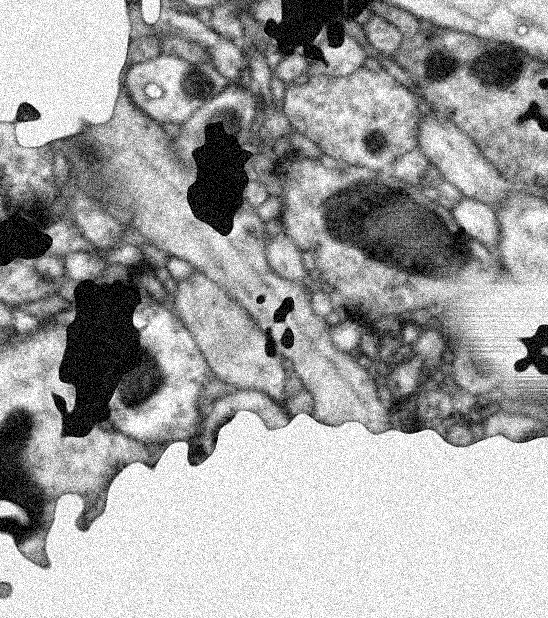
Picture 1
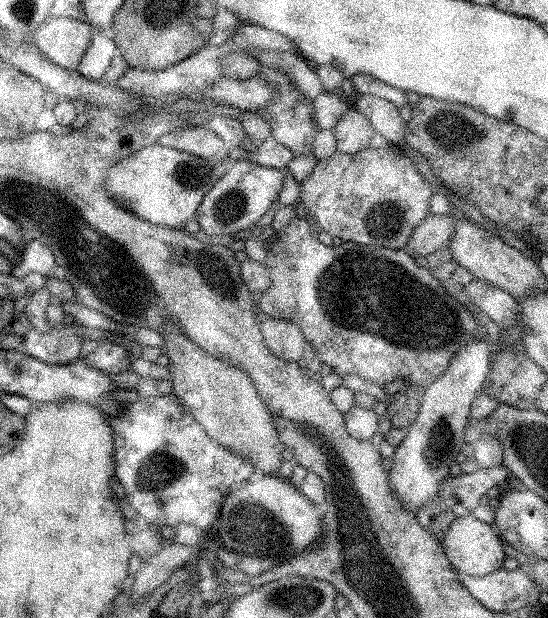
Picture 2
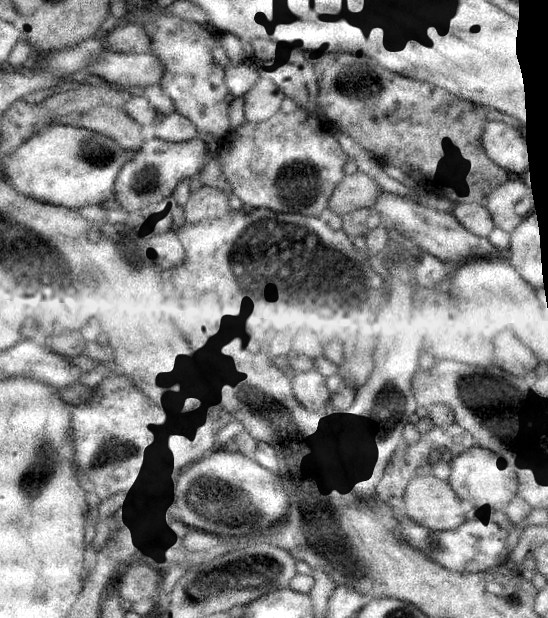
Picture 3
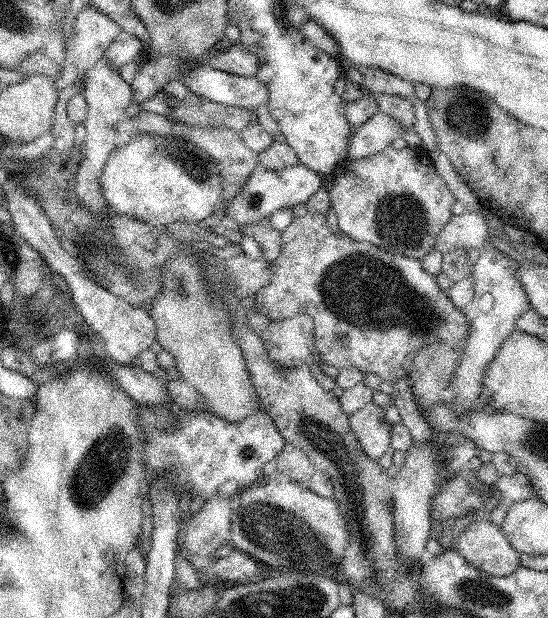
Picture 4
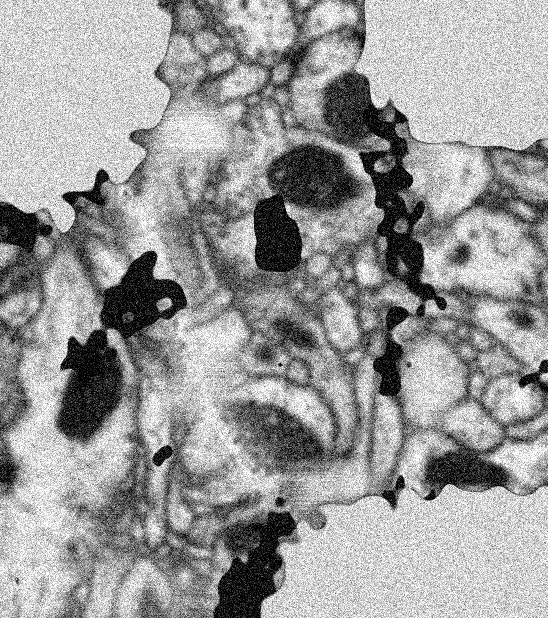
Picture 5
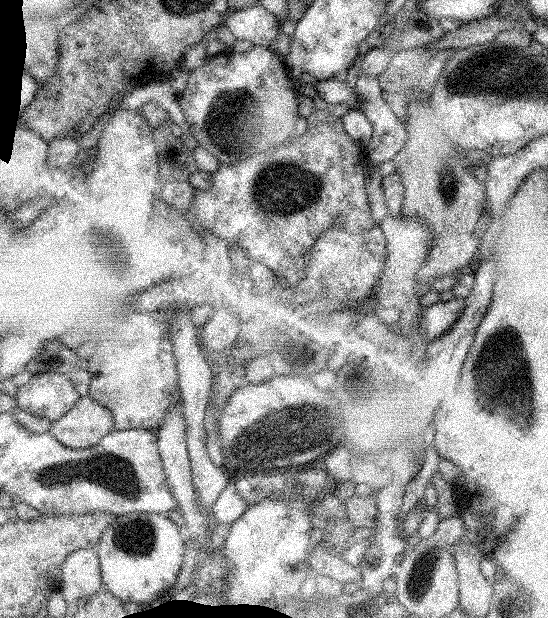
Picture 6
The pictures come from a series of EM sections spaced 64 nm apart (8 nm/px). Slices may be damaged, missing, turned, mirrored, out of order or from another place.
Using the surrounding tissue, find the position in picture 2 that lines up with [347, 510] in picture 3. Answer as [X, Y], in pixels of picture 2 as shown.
[388, 545]

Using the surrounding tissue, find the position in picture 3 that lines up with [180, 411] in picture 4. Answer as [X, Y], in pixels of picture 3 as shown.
[118, 393]

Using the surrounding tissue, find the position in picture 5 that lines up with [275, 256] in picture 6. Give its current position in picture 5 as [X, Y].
[310, 241]

